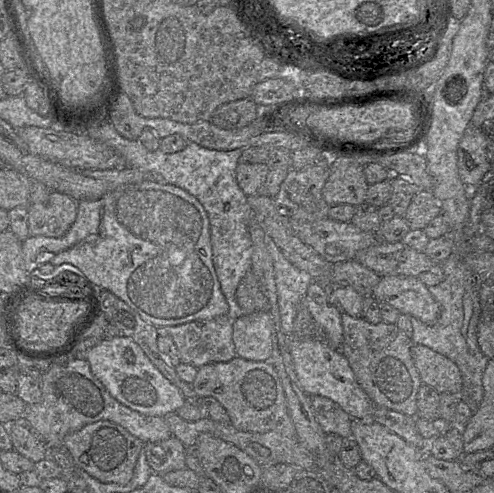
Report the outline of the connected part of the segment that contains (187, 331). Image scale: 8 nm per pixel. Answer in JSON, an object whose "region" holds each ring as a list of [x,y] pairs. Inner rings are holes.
{"region":[[[227,315],[198,319],[175,326],[160,326],[157,327],[157,333],[159,336],[172,338],[179,353],[180,363],[196,368],[212,363],[229,362],[237,356],[232,340],[232,320]]]}

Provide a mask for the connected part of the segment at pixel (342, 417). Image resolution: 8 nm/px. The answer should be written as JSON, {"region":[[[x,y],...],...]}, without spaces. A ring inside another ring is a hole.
{"region":[[[310,396],[310,403],[326,434],[336,433],[343,438],[352,438],[352,418],[337,403],[323,396]]]}

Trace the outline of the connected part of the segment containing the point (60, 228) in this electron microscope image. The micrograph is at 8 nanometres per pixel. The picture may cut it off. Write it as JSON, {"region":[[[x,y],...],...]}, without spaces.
{"region":[[[51,191],[46,201],[30,204],[27,208],[30,236],[58,238],[74,223],[78,201],[67,194]]]}

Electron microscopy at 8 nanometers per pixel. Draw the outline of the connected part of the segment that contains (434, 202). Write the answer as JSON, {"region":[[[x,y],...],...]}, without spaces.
{"region":[[[419,189],[413,196],[404,218],[410,229],[423,230],[440,214],[441,206],[432,191]]]}

